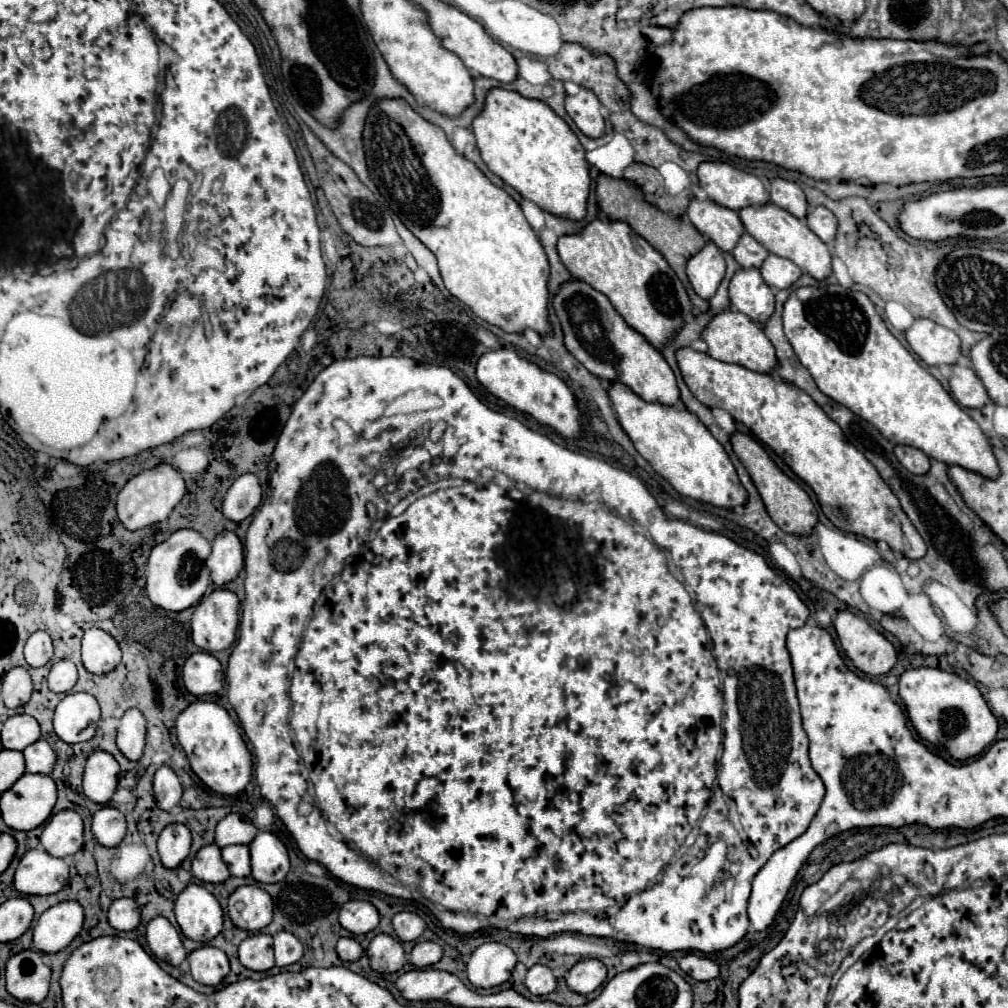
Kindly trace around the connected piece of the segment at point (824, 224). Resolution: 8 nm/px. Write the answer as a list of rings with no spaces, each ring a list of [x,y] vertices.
[[[815,207],[813,211],[807,213],[805,217],[809,229],[821,239],[821,241],[831,241],[837,231],[837,219],[827,207]]]

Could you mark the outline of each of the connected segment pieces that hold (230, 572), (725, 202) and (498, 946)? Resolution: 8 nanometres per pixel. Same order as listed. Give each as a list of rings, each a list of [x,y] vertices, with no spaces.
[[[221,531],[213,539],[213,553],[207,559],[211,579],[217,587],[233,581],[243,567],[243,545],[233,531]]]
[[[703,161],[697,167],[697,177],[709,199],[727,209],[737,211],[747,205],[765,205],[769,201],[767,189],[755,175],[729,163]]]
[[[483,943],[479,945],[467,963],[467,977],[475,987],[491,989],[505,983],[517,963],[511,947],[503,943]]]

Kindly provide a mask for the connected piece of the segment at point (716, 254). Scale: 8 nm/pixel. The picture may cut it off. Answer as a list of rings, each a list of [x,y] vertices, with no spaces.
[[[709,241],[699,253],[695,253],[687,261],[689,283],[693,285],[695,293],[703,299],[709,299],[717,291],[717,285],[721,283],[723,275],[725,275],[725,261],[721,249],[713,241]]]

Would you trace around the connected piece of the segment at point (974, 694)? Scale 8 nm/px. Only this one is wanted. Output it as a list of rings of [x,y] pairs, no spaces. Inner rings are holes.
[[[937,667],[907,669],[899,679],[899,697],[917,733],[937,747],[943,745],[955,759],[979,755],[997,737],[997,719],[981,691],[973,681],[963,679],[955,671],[941,671]]]

